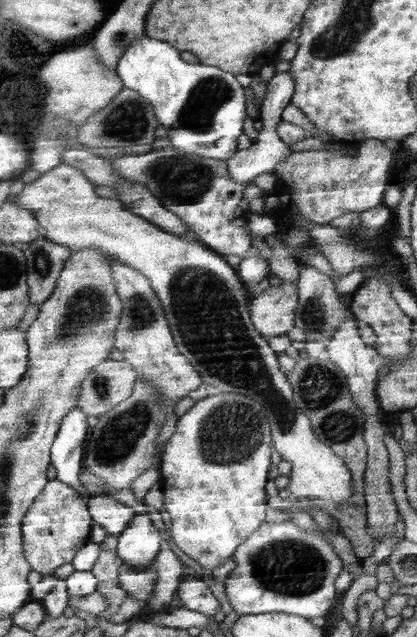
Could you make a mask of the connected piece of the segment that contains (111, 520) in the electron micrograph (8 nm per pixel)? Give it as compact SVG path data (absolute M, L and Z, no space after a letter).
M95 496L89 501L91 515L110 535L120 536L138 514L136 509L114 496Z

